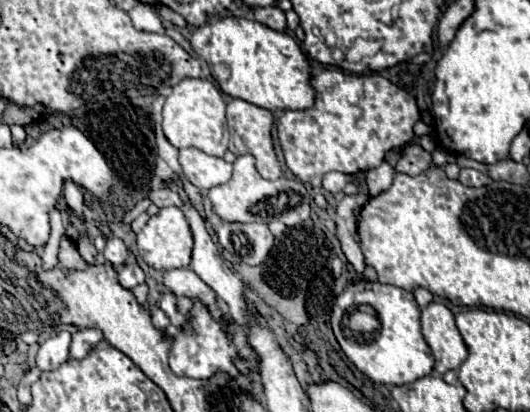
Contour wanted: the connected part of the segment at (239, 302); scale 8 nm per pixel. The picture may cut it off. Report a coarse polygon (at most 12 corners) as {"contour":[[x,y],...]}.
{"contour":[[177,182],[193,234],[191,270],[243,318],[243,282],[229,270],[203,216]]}

